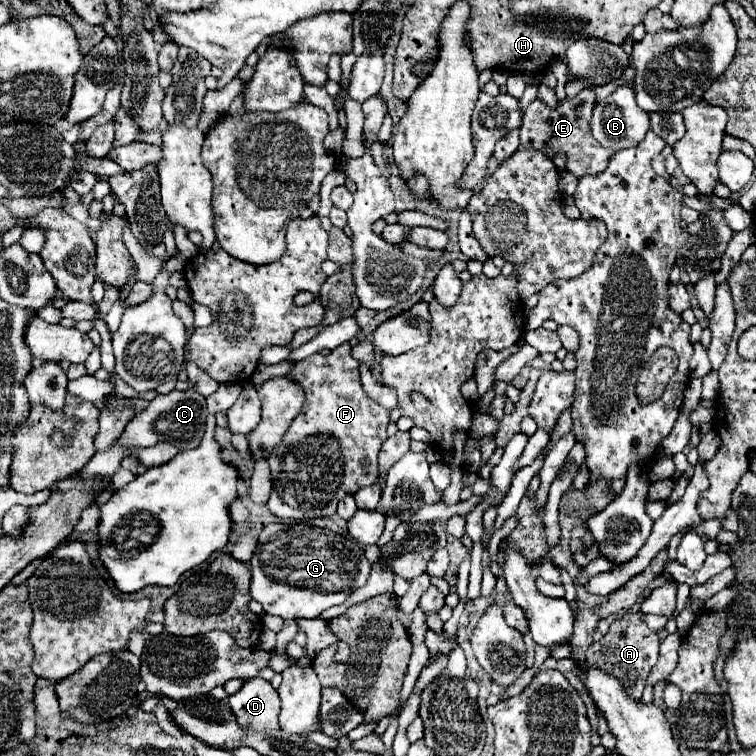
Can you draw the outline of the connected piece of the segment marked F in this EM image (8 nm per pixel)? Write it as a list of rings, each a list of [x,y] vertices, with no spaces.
[[[349,344],[337,346],[327,356],[319,352],[307,356],[305,360],[295,364],[289,376],[303,386],[307,400],[301,414],[291,422],[289,430],[285,432],[281,444],[273,448],[273,452],[267,458],[271,466],[271,478],[273,478],[273,492],[267,506],[275,516],[281,516],[281,518],[307,520],[317,516],[331,516],[337,508],[335,504],[341,498],[345,498],[347,494],[355,494],[361,486],[369,486],[377,482],[377,476],[379,476],[377,454],[381,444],[387,438],[389,410],[373,402],[363,392],[363,386],[359,380],[359,362],[351,356]]]

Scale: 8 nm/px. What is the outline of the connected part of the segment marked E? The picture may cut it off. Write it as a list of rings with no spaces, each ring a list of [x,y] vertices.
[[[585,88],[575,98],[559,100],[555,108],[547,106],[541,98],[535,98],[527,110],[523,112],[523,124],[521,124],[521,148],[527,150],[541,150],[547,154],[547,158],[553,160],[557,152],[563,152],[567,156],[565,170],[571,172],[575,178],[587,176],[587,174],[599,174],[607,168],[609,158],[613,156],[611,150],[605,150],[589,132],[589,120],[595,104],[593,90]]]

